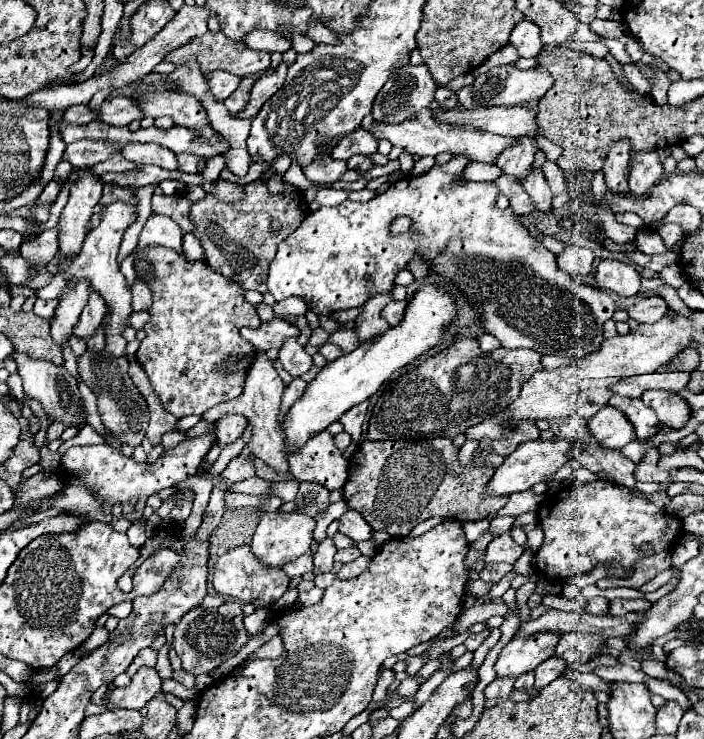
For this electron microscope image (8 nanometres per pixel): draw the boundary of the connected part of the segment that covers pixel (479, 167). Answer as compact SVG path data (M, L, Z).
M472 162L464 170L465 179L474 182L491 182L503 174L496 164Z

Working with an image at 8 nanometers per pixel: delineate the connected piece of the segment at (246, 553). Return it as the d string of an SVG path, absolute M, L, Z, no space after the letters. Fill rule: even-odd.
M237 546L223 554L213 568L213 588L219 596L241 600L241 602L251 602L253 606L263 606L269 608L279 596L283 596L285 588L289 588L289 576L281 568L271 568L271 566L261 566L257 558L253 556L251 548Z

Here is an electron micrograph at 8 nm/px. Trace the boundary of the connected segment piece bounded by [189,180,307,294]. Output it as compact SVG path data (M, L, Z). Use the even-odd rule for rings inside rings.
M257 180L251 184L245 184L243 190L245 190L245 198L239 202L221 202L213 194L205 194L203 200L197 200L189 208L189 218L195 226L193 234L199 238L201 246L205 250L207 264L213 270L217 270L219 274L225 274L225 278L237 282L243 290L257 290L257 292L265 294L269 262L275 258L275 250L277 250L279 242L283 242L289 234L293 234L293 230L297 230L297 226L301 226L301 222L305 220L307 200L301 194L301 190L297 190L291 184L285 184L283 194L271 194L267 190L265 182L257 182Z

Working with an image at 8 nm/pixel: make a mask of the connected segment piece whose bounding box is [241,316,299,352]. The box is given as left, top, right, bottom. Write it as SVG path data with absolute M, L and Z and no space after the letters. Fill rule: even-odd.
M273 318L271 322L261 324L261 328L257 330L249 330L249 328L241 328L241 336L245 340L249 340L257 350L269 350L275 348L279 350L285 342L285 338L297 338L299 330L293 324L287 324L283 318Z

